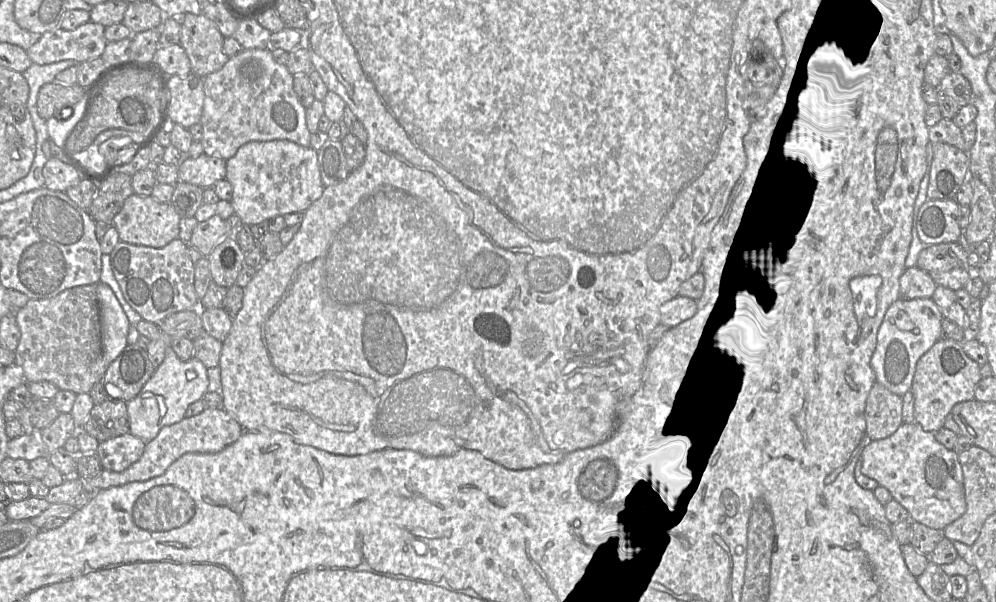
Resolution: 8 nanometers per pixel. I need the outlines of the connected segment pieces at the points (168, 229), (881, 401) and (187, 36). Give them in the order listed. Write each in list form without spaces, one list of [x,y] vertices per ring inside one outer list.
[[[130,195],[122,209],[113,219],[119,239],[122,242],[143,245],[151,248],[163,248],[179,237],[180,216],[170,203],[162,203],[150,196]]]
[[[875,382],[865,402],[866,434],[870,441],[891,436],[903,423],[902,397]]]
[[[186,13],[180,18],[180,45],[185,50],[191,71],[200,76],[218,71],[228,61],[223,52],[224,36],[203,13]]]

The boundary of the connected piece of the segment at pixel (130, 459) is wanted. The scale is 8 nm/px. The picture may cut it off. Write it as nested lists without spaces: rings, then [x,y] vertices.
[[[128,432],[100,442],[97,454],[103,469],[121,472],[142,456],[145,445],[143,439]]]

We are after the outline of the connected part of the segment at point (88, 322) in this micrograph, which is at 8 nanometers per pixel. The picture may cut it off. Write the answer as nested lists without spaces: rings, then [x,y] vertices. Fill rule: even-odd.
[[[97,285],[68,288],[48,299],[30,299],[24,307],[14,310],[21,332],[20,341],[15,350],[15,364],[22,367],[25,383],[48,381],[57,386],[59,390],[81,394],[89,393],[92,387],[101,381],[108,365],[102,350]]]

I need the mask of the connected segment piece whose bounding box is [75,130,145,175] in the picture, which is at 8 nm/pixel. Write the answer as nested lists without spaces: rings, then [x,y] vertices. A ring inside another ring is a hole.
[[[111,131],[101,132],[86,150],[76,153],[76,163],[93,175],[103,174],[114,161],[116,154],[127,145],[144,141],[128,136],[113,136]]]

